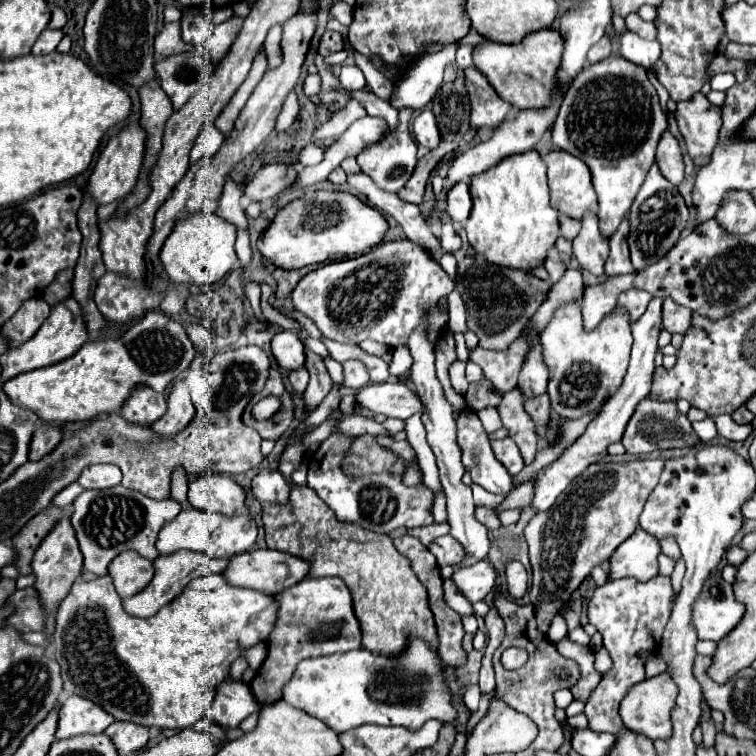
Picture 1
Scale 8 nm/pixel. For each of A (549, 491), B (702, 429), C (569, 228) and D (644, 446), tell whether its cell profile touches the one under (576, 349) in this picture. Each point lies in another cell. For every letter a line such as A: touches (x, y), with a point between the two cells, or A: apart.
A: touches (626, 369)
B: apart
C: apart
D: apart

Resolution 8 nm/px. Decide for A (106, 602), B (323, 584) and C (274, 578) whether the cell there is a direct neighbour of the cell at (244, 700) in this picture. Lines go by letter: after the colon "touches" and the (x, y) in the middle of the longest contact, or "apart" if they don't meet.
A: touches (215, 691)
B: touches (253, 696)
C: apart

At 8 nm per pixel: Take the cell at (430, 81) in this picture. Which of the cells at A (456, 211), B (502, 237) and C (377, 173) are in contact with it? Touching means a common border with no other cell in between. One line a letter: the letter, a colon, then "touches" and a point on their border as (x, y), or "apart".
A: apart
B: apart
C: touches (406, 108)

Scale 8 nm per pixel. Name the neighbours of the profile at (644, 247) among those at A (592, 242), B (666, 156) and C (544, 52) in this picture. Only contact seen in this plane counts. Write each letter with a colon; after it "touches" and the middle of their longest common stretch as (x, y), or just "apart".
A: apart
B: touches (664, 175)
C: apart

